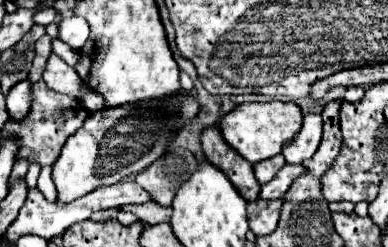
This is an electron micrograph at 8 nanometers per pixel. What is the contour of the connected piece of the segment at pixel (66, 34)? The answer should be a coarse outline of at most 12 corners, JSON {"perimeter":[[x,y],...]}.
{"perimeter":[[65,18],[59,34],[65,44],[79,50],[87,42],[89,24],[79,18]]}

